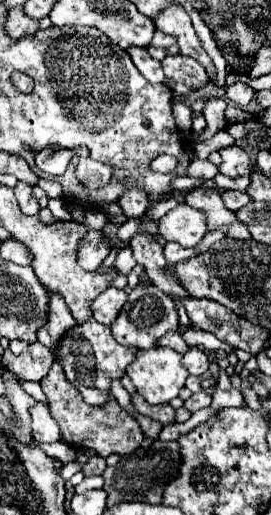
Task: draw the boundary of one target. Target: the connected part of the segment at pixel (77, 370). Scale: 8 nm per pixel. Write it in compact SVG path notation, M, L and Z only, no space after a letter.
M88 319L82 325L72 327L60 347L54 351L54 357L64 367L64 373L68 381L82 393L84 401L88 405L106 405L110 397L110 383L120 379L126 373L126 367L134 361L134 347L120 345L114 337L108 325L102 325L94 319Z

